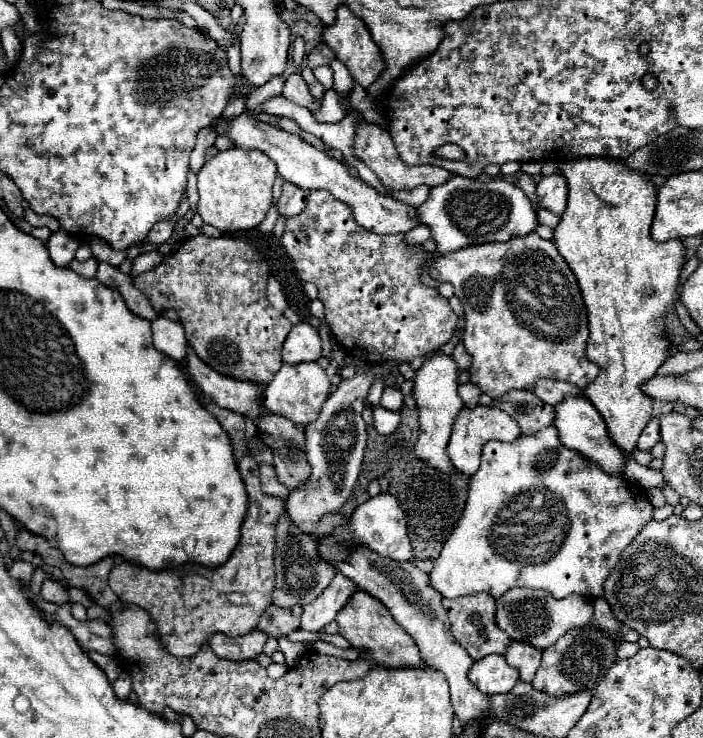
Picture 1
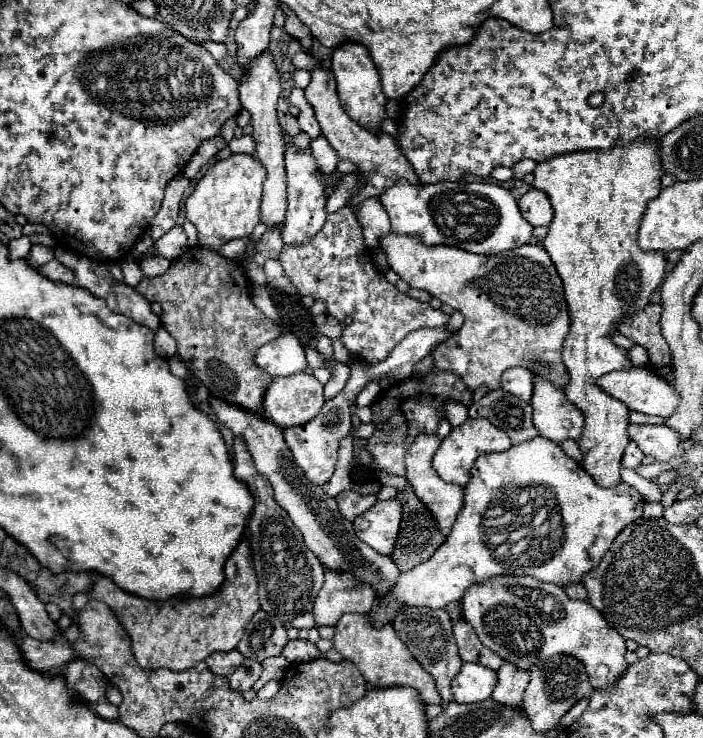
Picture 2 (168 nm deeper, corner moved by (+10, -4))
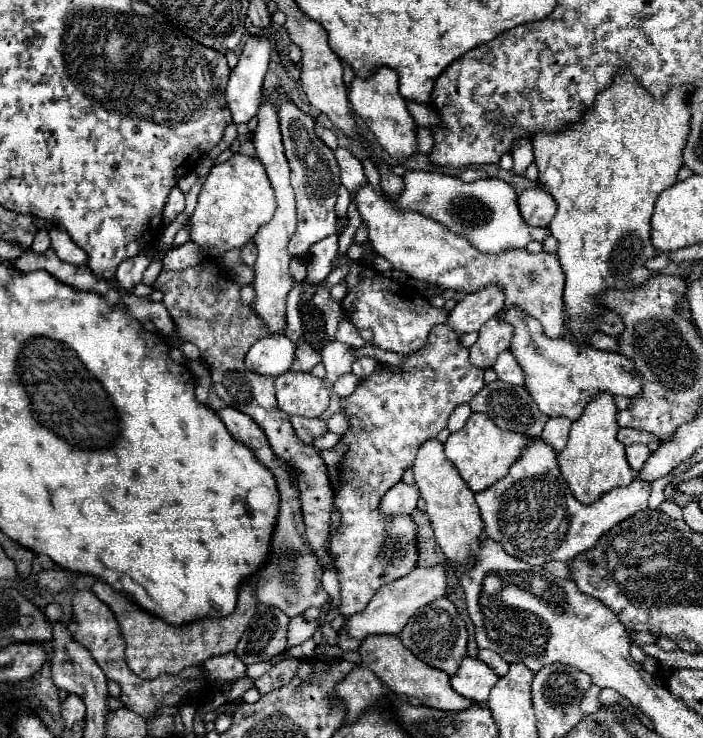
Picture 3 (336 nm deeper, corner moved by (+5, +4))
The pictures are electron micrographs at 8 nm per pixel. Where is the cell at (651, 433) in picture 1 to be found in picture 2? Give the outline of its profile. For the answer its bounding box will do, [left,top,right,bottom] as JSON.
[623,443,643,469]

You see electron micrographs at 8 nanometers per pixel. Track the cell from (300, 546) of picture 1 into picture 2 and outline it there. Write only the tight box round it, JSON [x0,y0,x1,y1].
[233,437,323,623]

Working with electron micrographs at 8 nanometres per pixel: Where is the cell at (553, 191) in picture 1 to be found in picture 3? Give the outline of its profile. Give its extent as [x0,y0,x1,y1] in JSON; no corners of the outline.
[518,187,556,227]

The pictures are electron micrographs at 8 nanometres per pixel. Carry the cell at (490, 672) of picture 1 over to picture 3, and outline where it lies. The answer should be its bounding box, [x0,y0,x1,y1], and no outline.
[450,657,498,703]

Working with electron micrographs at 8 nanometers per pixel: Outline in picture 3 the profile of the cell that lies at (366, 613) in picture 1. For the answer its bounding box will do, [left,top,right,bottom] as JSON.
[358,635,474,711]

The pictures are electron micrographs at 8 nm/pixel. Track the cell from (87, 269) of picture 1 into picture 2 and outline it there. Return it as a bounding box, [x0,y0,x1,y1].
[39,259,75,285]

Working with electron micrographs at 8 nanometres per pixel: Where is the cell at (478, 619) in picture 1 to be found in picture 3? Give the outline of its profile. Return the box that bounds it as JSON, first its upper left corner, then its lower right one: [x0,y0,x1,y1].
[478,649,510,677]

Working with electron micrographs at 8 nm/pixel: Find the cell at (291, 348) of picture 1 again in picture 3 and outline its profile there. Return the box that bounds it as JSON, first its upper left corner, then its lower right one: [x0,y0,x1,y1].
[246,335,296,377]

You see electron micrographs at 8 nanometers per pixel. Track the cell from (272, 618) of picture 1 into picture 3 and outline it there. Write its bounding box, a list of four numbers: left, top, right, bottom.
[236,605,290,663]

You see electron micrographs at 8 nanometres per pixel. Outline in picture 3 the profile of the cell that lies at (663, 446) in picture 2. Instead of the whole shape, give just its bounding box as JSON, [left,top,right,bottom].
[618,427,658,445]

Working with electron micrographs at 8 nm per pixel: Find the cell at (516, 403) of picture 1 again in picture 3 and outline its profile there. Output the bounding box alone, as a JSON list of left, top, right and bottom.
[470,379,548,437]

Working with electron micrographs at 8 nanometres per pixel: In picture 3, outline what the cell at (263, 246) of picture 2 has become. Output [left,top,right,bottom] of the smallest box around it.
[289,257,307,282]

